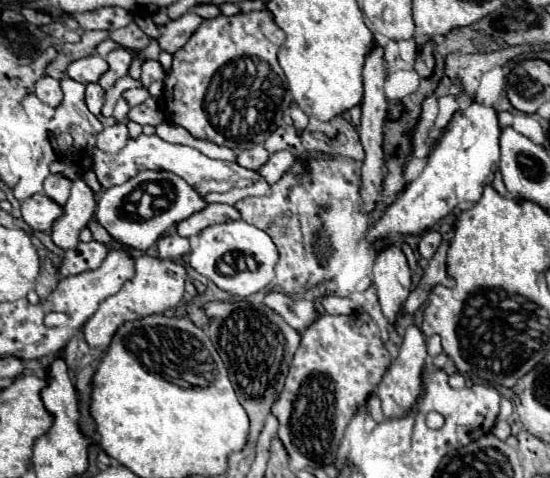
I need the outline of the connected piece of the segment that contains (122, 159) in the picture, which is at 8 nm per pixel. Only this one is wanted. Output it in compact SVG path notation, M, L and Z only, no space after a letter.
M139 135L137 139L129 139L127 145L117 155L109 155L109 153L103 153L103 151L95 149L93 159L95 159L93 161L93 171L97 173L97 179L105 189L125 183L127 179L135 177L143 169L155 169L155 171L167 169L167 171L173 171L175 175L185 179L193 189L197 189L201 195L207 195L211 191L225 193L225 191L229 191L233 187L247 187L247 185L251 185L255 181L261 181L257 171L245 169L239 163L211 159L211 157L203 155L199 149L195 149L195 147L167 143L157 135Z

